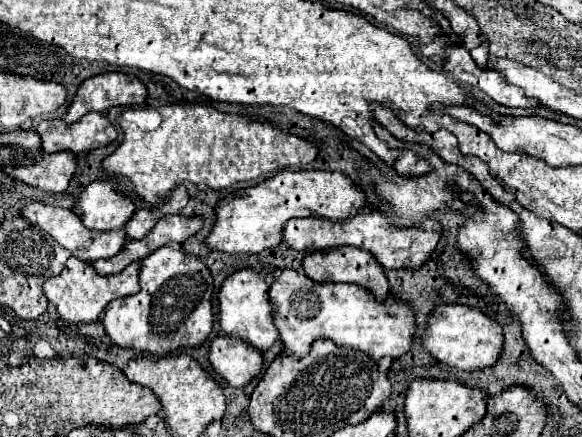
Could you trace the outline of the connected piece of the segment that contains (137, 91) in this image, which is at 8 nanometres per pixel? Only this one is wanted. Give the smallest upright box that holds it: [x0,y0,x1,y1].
[66,72,146,124]

